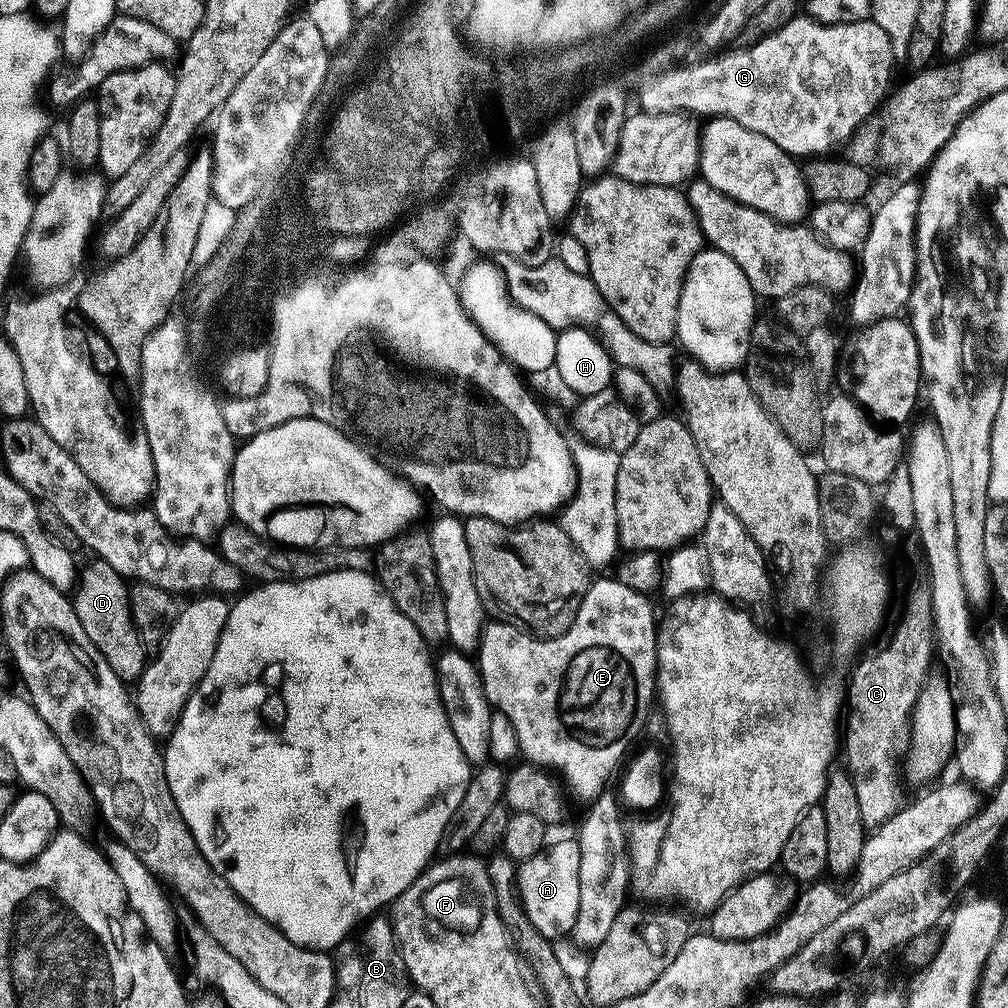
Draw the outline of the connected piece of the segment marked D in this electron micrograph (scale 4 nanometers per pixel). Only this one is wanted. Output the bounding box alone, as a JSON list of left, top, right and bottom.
[71,558,150,682]

